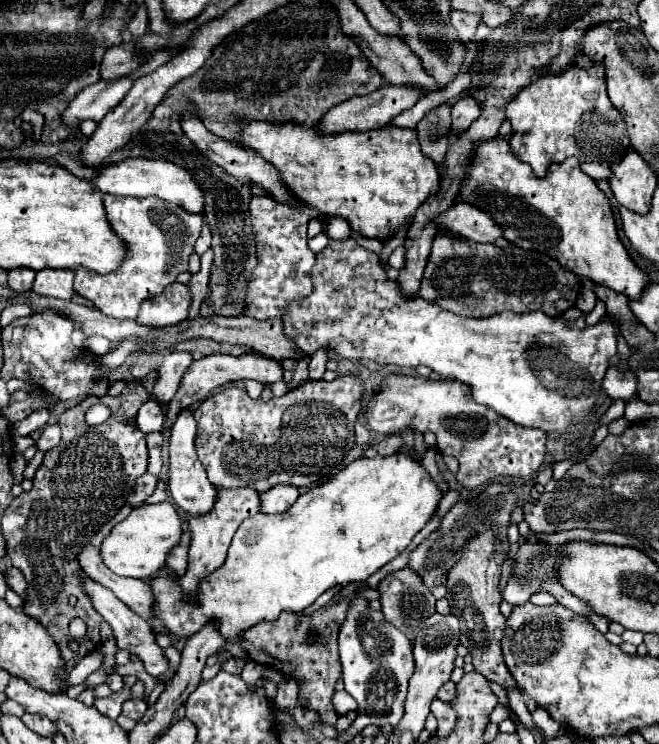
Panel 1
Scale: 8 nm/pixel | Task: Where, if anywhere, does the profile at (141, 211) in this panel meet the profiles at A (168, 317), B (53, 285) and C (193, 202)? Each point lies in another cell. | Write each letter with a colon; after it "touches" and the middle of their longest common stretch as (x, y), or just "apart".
A: touches (152, 296)
B: touches (73, 281)
C: touches (156, 197)

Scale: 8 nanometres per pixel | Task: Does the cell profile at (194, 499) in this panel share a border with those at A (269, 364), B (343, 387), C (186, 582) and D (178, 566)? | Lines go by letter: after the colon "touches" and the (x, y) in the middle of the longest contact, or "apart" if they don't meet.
A: touches (185, 406)
B: touches (196, 452)
C: touches (210, 510)
D: apart

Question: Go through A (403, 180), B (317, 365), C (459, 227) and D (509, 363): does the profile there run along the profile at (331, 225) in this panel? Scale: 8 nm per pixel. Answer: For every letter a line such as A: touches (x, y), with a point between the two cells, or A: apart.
A: touches (336, 216)
B: apart
C: apart
D: touches (340, 241)

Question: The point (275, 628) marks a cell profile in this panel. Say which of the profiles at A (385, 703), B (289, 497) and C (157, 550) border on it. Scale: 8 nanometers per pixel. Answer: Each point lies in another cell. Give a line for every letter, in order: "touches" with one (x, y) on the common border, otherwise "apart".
A: touches (337, 641)
B: apart
C: apart

